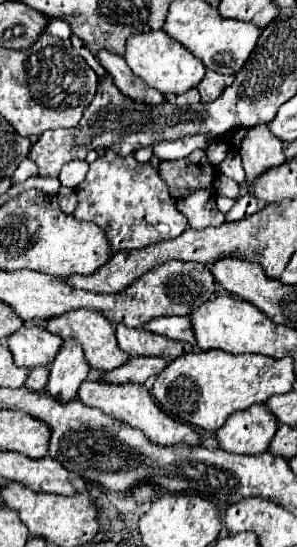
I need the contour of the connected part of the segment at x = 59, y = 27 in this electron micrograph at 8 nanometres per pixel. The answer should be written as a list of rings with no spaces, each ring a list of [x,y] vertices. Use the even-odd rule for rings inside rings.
[[[50,18],[50,20],[48,20],[46,32],[52,34],[52,36],[58,36],[58,38],[70,38],[70,36],[72,36],[70,26],[68,26],[66,22],[62,22],[62,20],[56,20],[56,18]]]

